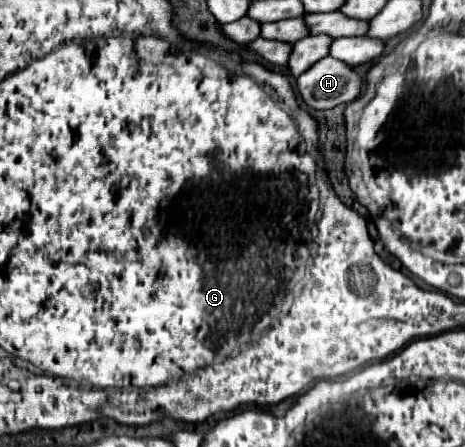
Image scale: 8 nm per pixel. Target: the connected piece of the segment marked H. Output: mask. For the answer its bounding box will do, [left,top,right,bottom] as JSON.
[297,57,359,109]

